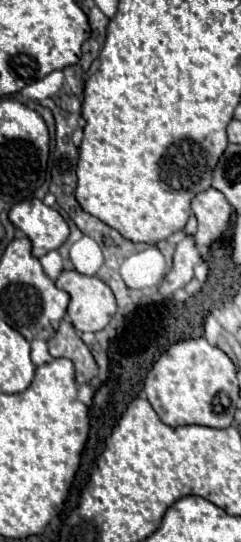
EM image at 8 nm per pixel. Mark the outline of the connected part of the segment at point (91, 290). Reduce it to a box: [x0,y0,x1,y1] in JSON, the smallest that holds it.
[56,270,116,332]

